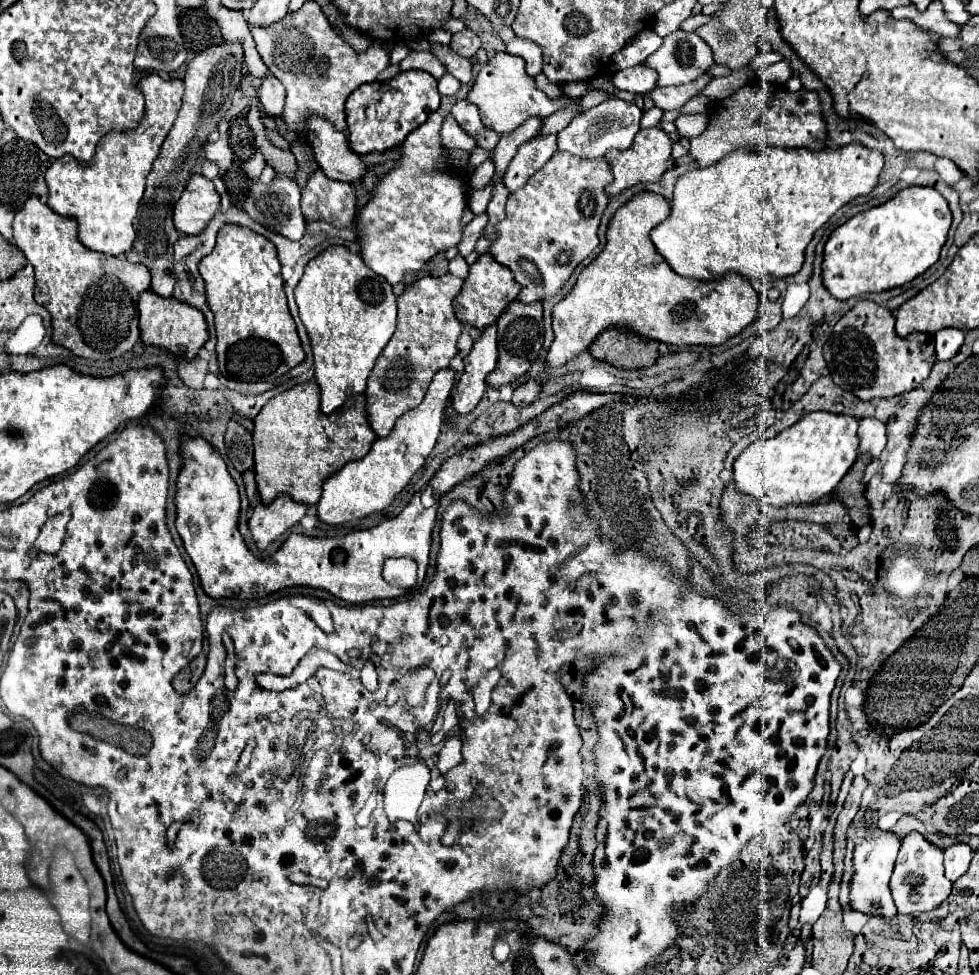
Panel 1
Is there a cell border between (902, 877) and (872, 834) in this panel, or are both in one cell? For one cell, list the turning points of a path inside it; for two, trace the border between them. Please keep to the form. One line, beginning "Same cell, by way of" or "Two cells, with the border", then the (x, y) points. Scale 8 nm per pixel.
Two cells, with the border (897, 914), (897, 907), (894, 903), (894, 898), (891, 892), (890, 879), (895, 867), (895, 862), (903, 838)

